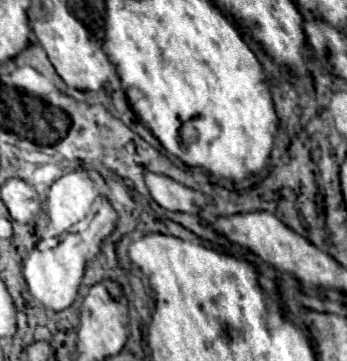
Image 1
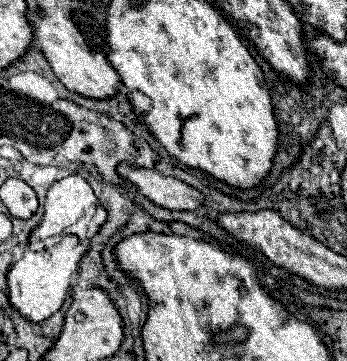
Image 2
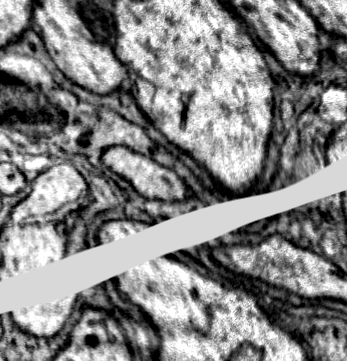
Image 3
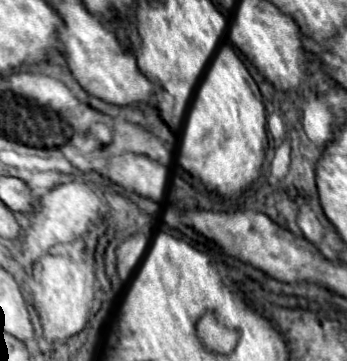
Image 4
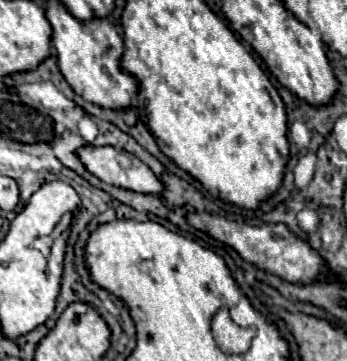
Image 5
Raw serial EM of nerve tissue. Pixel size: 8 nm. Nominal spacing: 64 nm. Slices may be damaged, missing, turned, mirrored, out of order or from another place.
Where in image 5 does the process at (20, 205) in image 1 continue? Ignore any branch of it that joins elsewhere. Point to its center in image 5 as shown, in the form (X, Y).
(4, 191)

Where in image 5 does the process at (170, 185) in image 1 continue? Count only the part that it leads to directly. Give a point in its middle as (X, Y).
(117, 168)

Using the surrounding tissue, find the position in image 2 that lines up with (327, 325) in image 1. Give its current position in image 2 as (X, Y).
(344, 322)

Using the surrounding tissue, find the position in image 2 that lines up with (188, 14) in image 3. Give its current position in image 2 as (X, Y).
(192, 33)

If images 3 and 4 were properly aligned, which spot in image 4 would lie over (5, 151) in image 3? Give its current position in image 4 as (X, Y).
(12, 164)

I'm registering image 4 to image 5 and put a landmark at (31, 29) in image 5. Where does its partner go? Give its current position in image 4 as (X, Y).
(39, 26)

